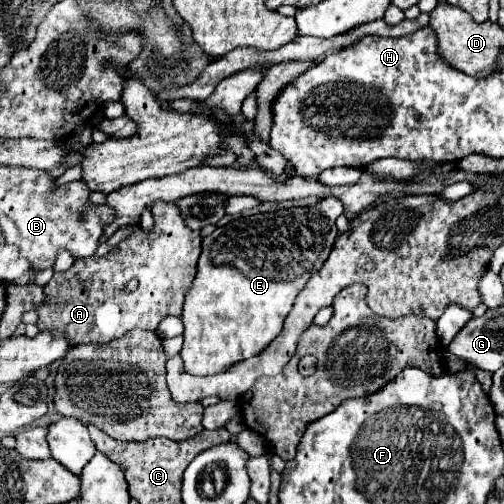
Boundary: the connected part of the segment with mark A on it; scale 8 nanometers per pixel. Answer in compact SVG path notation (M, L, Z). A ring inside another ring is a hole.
M157 201L153 203L151 213L155 219L153 233L135 229L135 233L119 245L121 251L97 259L75 259L69 271L53 275L45 287L47 303L37 309L37 327L41 331L59 329L61 333L67 333L67 341L73 347L79 343L107 343L123 337L131 329L155 331L165 317L181 315L183 297L191 289L197 273L201 237L199 231L185 227L175 203ZM131 279L139 279L139 287L125 293L123 289Z

